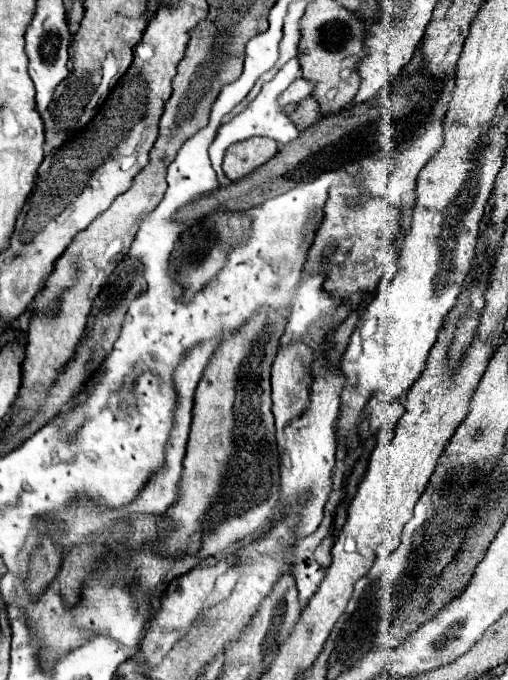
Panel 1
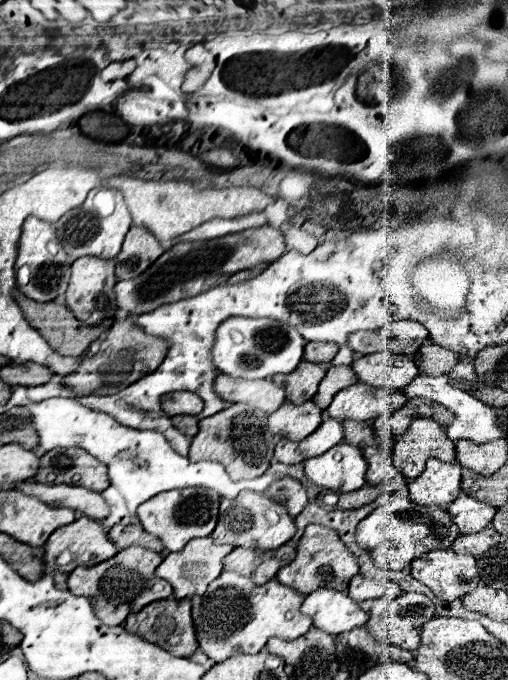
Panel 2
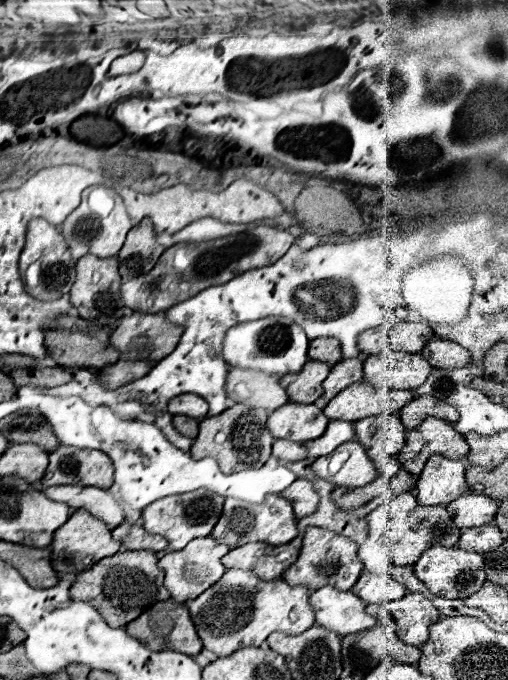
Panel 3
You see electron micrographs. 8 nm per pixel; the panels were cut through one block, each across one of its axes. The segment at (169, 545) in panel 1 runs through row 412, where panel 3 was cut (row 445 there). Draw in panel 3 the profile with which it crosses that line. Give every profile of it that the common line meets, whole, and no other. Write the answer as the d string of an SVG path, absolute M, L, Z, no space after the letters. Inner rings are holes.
M240 404L224 410L224 414L204 418L200 422L200 434L196 436L190 454L194 458L204 458L204 456L216 458L224 474L234 474L236 470L244 470L244 468L260 468L270 458L272 442L274 442L272 434L266 428L266 418L268 418L266 410L256 410L252 406L240 406ZM220 430L228 432L228 438L222 444L216 442L216 434Z

